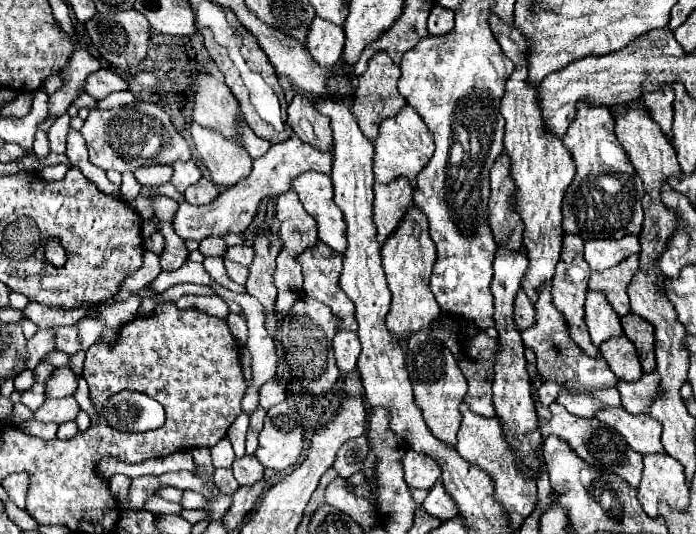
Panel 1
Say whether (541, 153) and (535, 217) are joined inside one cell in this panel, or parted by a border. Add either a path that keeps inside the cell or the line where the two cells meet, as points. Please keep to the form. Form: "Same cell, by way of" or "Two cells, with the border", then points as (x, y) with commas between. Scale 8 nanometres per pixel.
Same cell, by way of (540, 206), (536, 217)

